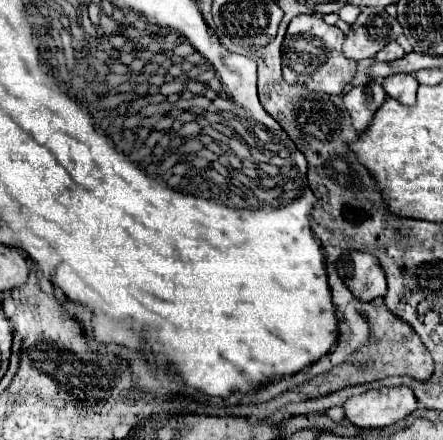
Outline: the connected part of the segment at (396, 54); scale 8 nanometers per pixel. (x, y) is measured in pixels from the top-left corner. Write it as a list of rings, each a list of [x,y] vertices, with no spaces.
[[[395,41],[395,43],[389,43],[387,47],[383,47],[383,51],[379,51],[379,55],[375,55],[375,61],[395,61],[395,59],[401,59],[401,57],[405,57],[405,51]]]

